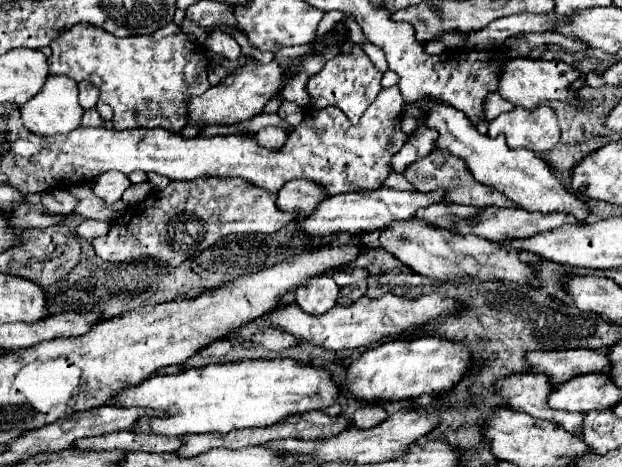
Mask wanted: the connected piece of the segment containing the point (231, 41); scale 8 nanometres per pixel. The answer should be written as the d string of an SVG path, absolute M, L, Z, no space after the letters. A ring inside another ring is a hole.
M213 30L207 34L207 48L217 54L223 54L227 60L237 60L241 54L241 48L235 38L223 30Z

